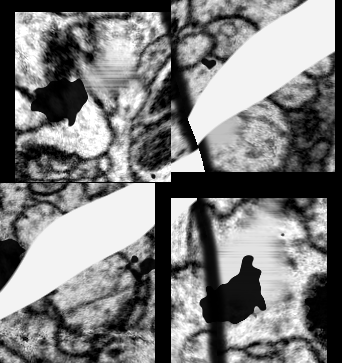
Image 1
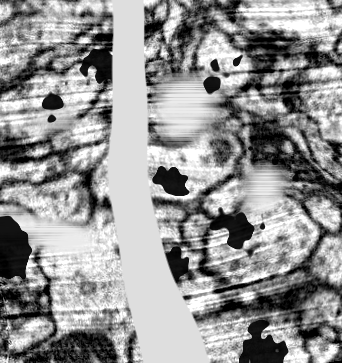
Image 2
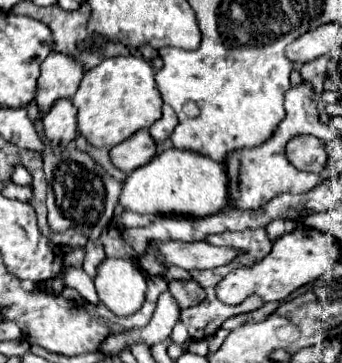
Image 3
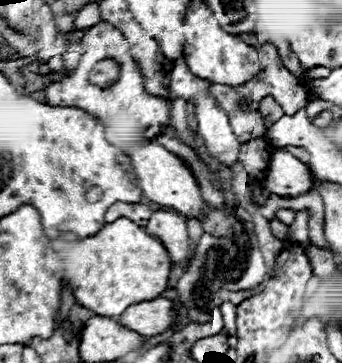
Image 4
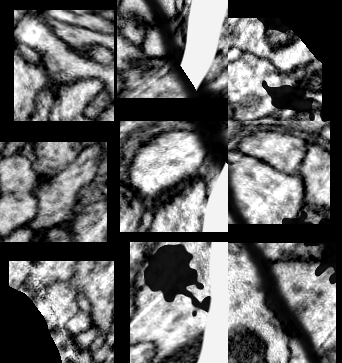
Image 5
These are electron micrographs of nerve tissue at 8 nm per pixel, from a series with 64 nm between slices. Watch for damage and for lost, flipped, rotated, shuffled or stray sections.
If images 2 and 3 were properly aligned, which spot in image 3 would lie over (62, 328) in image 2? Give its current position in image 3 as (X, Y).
(277, 47)

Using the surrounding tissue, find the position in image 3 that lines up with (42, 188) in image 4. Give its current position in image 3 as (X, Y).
(206, 66)

